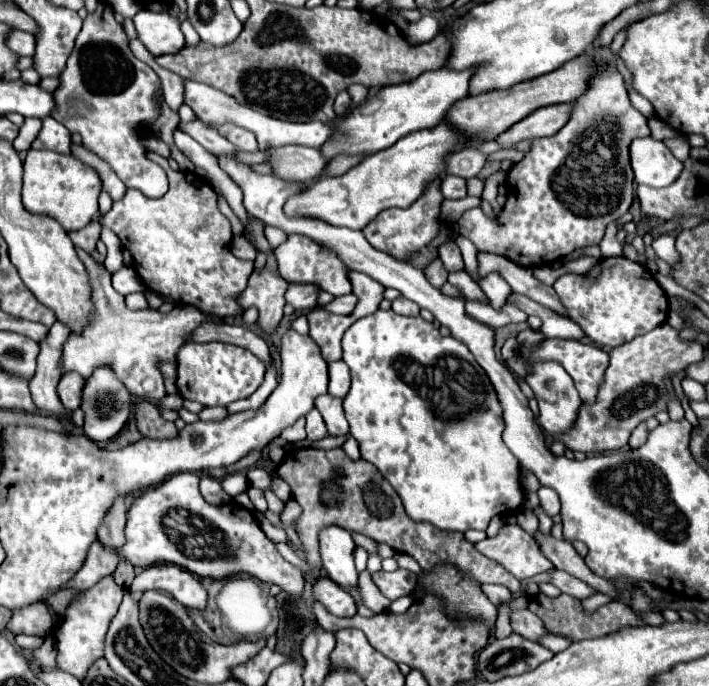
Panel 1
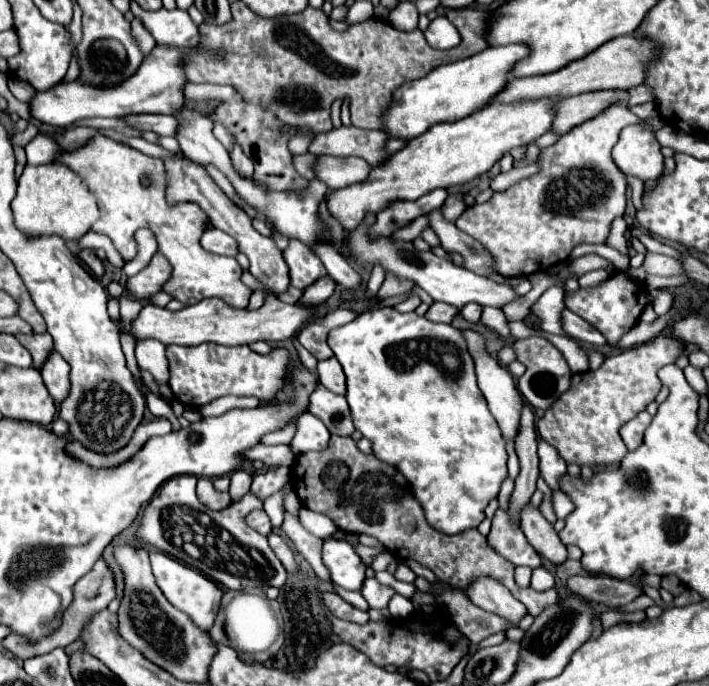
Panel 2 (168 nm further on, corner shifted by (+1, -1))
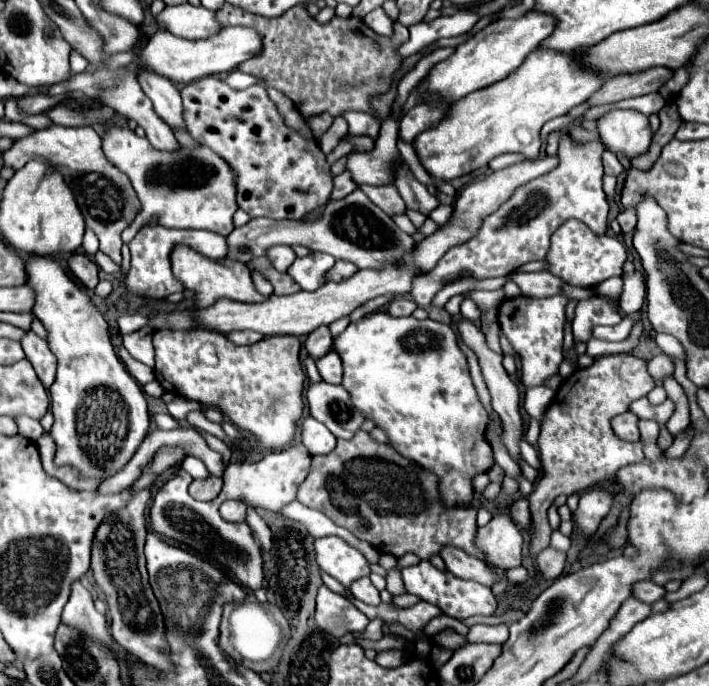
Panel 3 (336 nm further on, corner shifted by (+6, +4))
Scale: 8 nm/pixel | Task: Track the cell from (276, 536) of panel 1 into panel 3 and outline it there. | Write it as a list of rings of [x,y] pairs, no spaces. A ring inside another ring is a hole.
[[[227,500],[221,504],[221,516],[229,522],[243,522],[245,520],[245,506],[239,500]]]

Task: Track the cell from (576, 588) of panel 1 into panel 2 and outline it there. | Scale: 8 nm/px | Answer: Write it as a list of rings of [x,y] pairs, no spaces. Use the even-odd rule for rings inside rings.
[[[572,575],[568,577],[568,589],[590,601],[590,603],[602,603],[610,609],[618,605],[626,605],[634,601],[638,595],[642,595],[642,589],[630,581],[620,581],[620,579],[610,579],[606,575]]]

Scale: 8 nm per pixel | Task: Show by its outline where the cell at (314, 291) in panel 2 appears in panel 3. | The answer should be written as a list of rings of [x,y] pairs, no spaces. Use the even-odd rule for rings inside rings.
[[[337,262],[333,268],[331,268],[331,274],[327,274],[329,280],[333,282],[343,282],[347,278],[351,278],[359,268],[351,266],[351,262]]]

